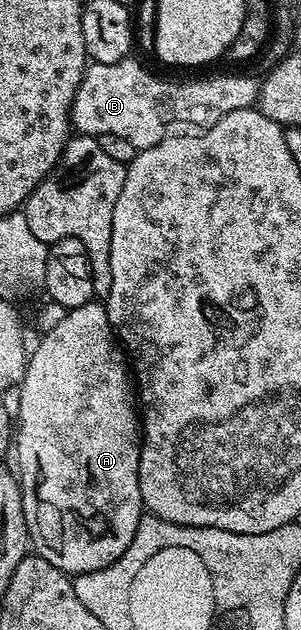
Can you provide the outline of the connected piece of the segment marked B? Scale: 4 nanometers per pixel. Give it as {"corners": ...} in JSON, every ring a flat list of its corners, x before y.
{"corners":[[129,57,117,63,92,63,84,72,84,80,72,102,72,125,79,134,126,137,130,145,143,149,169,139,171,135,177,134,178,129,203,129,218,125,226,113,251,107,260,98,260,83,248,75,216,75,213,79,188,79,185,83,175,83,172,79,159,79,151,75,134,60]]}

